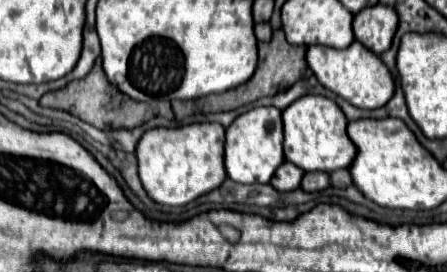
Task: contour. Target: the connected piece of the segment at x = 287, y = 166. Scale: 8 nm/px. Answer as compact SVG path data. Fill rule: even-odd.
M283 162L283 164L277 168L277 172L273 174L271 184L273 184L277 190L281 190L281 192L291 192L291 190L299 188L303 174L305 174L305 172L303 172L299 166L295 168L295 166L291 166L291 162Z

